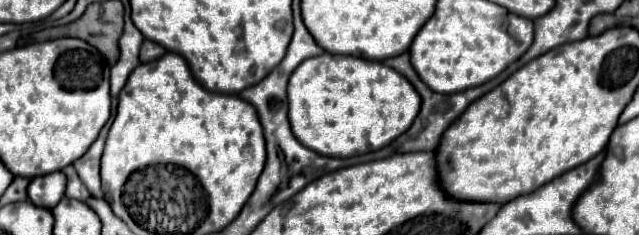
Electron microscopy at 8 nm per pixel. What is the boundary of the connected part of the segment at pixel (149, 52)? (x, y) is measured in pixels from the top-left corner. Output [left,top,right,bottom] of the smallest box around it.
[141,41,165,61]

